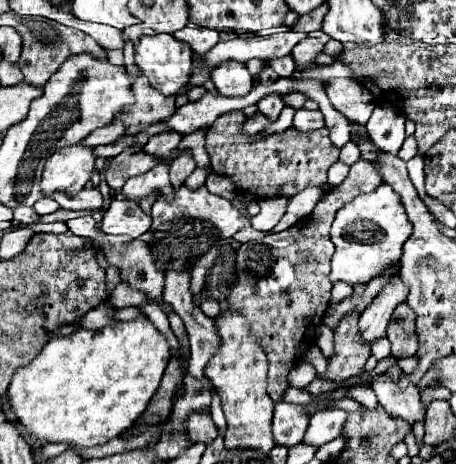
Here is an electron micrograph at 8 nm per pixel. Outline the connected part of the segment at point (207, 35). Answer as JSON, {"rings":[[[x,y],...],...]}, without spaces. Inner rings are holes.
{"rings":[[[190,22],[182,30],[176,30],[174,38],[180,42],[186,42],[196,54],[204,54],[204,50],[210,50],[212,46],[216,46],[216,42],[220,40],[220,32],[212,28],[196,26]]]}

